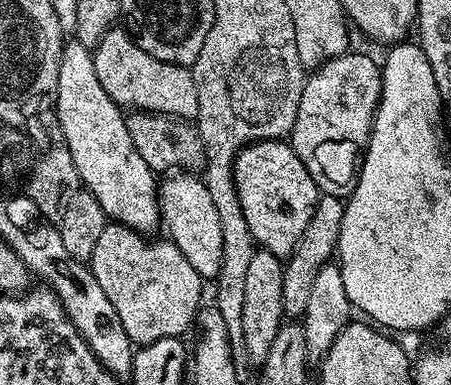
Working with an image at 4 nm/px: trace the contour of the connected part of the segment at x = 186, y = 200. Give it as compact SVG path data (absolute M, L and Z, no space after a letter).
M173 173L162 178L157 192L157 204L161 207L161 223L166 227L168 238L187 257L191 269L199 273L202 280L216 280L223 257L223 233L219 225L219 212L207 193L204 178L193 173Z

